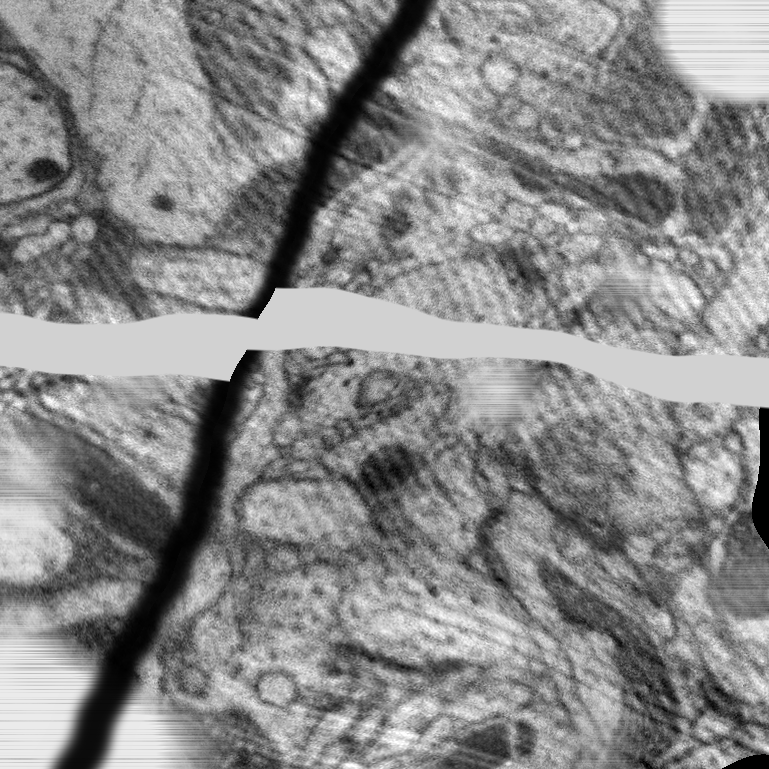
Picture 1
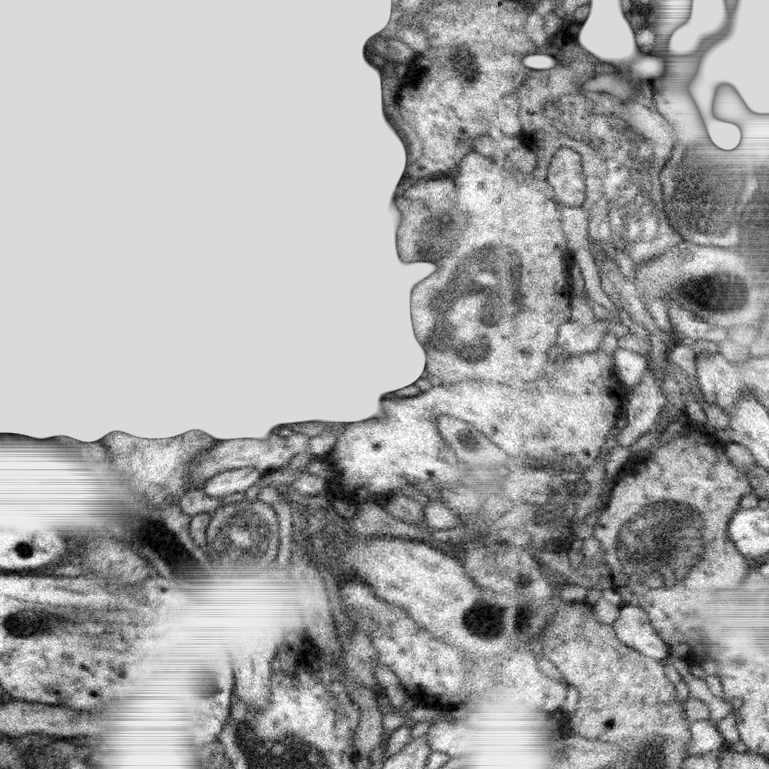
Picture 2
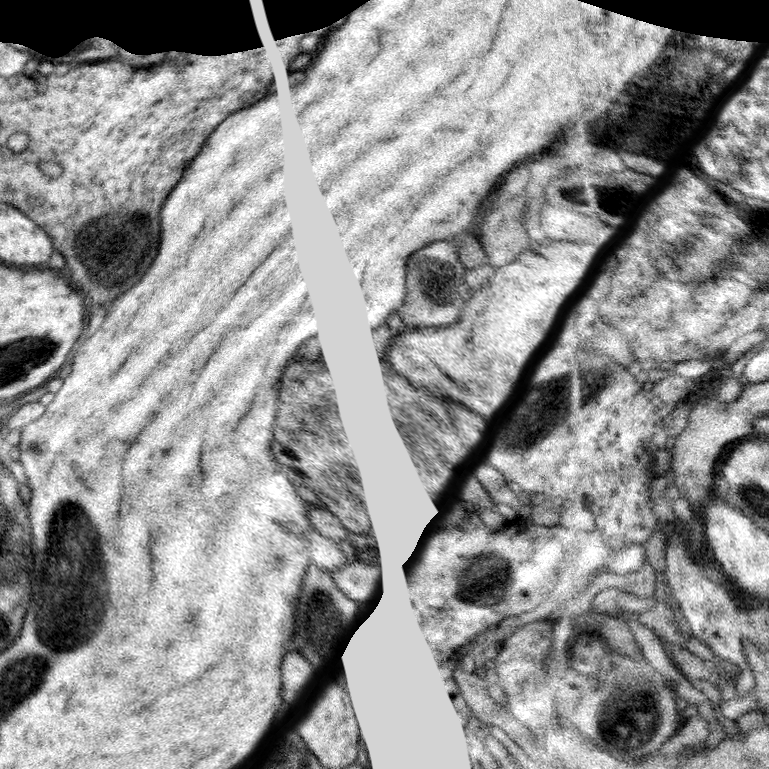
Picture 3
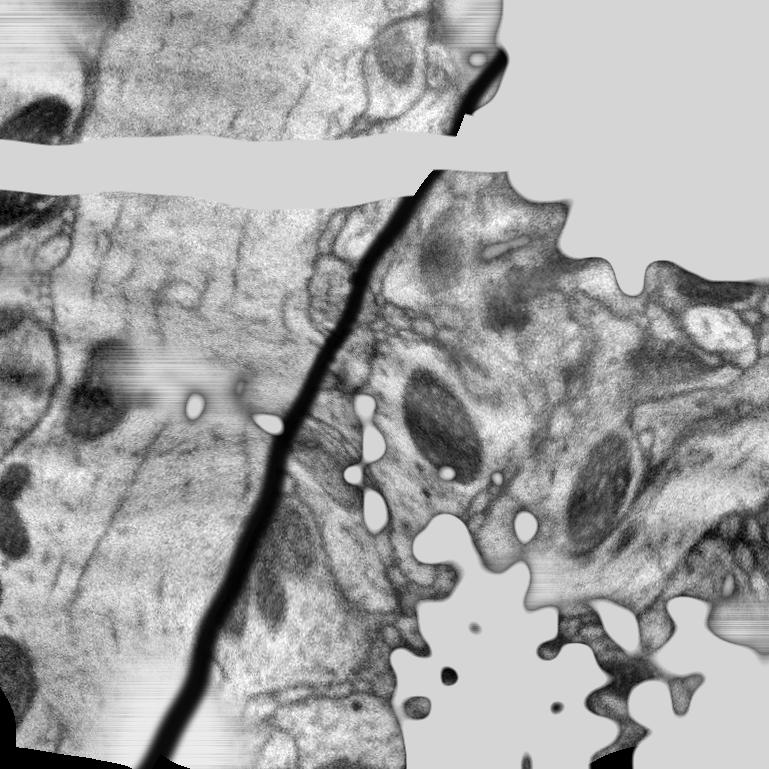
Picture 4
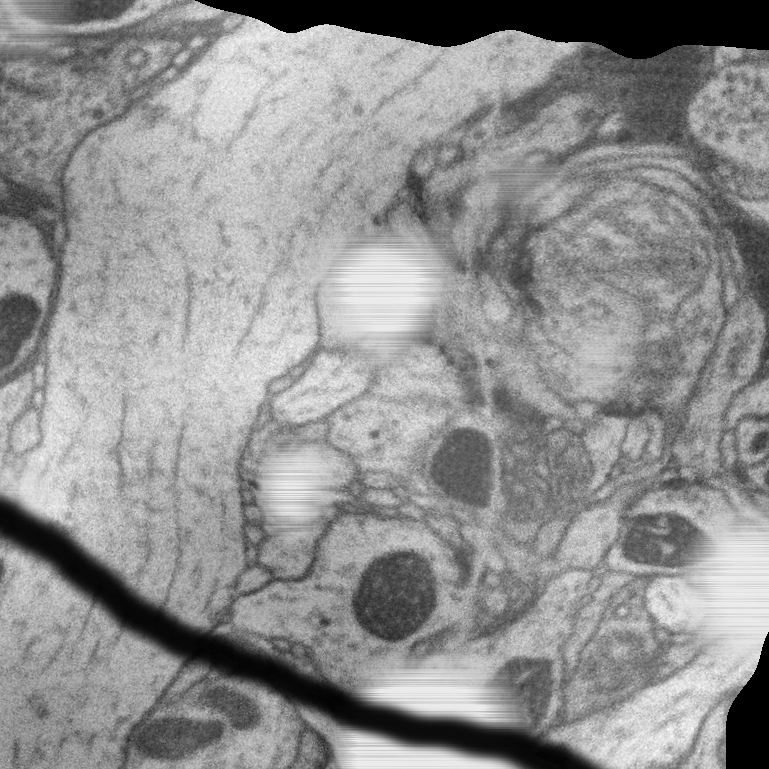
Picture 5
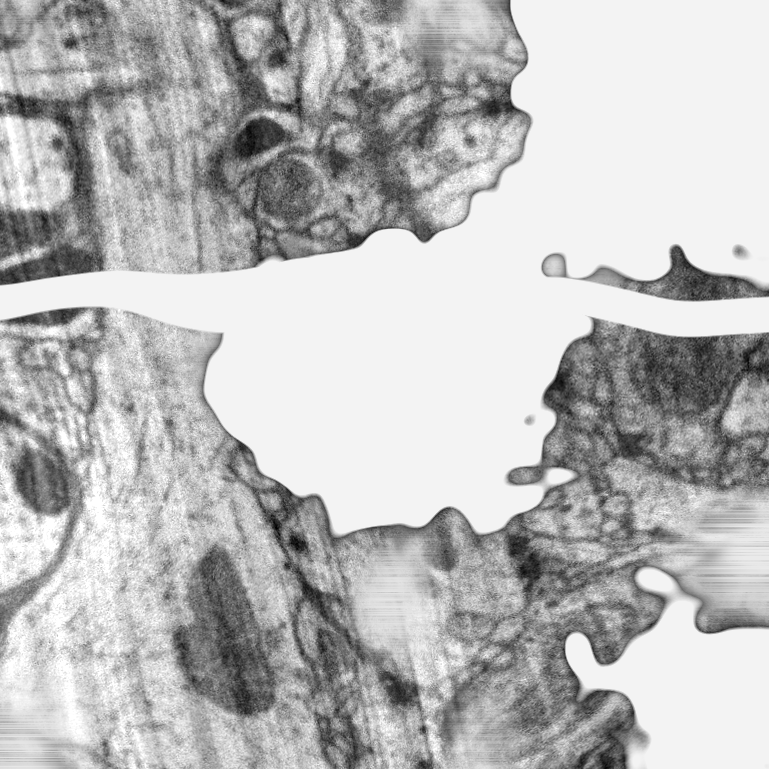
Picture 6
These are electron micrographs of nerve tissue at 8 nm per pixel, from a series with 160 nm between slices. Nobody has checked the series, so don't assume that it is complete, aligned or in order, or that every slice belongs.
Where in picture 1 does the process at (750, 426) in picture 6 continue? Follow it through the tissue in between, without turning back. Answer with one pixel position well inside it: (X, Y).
(717, 476)

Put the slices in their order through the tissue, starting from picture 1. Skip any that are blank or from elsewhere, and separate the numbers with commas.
1, 2, 6, 5, 4, 3

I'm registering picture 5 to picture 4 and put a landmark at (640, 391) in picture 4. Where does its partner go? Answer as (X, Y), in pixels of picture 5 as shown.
(577, 642)

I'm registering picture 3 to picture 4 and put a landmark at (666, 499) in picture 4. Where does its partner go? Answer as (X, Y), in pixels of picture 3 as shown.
(703, 755)

